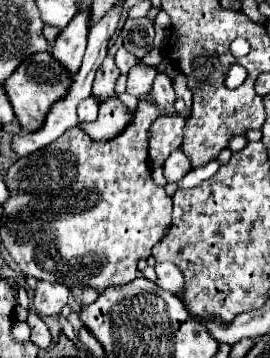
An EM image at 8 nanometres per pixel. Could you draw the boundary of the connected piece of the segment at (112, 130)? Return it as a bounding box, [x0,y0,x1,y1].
[80,98,130,140]

